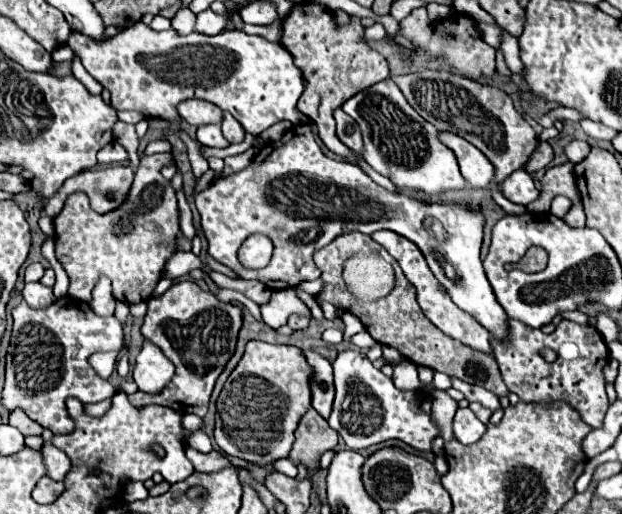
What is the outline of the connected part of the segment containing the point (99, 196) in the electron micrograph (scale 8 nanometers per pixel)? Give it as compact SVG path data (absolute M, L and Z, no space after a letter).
M131 165L77 173L75 177L67 179L51 199L47 199L45 215L55 219L61 213L67 195L71 195L73 191L85 191L89 195L91 207L101 215L115 211L127 199L133 183L133 175L135 169Z

